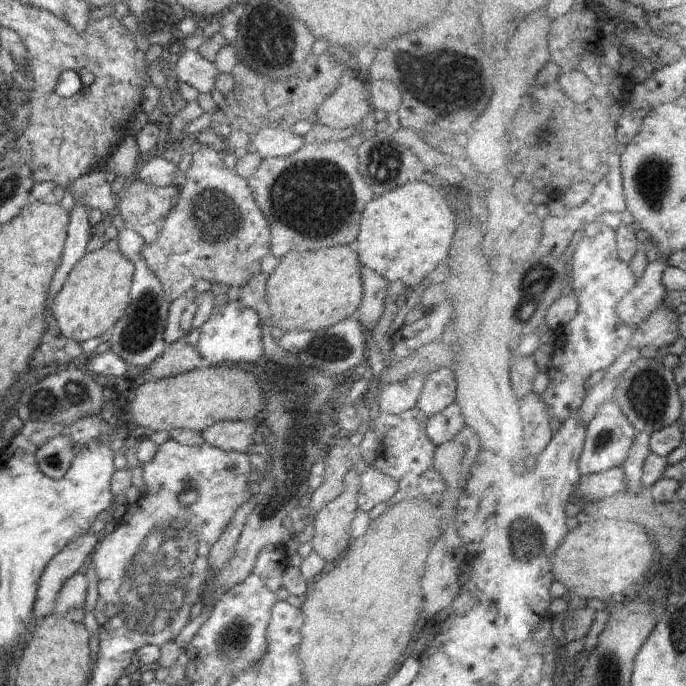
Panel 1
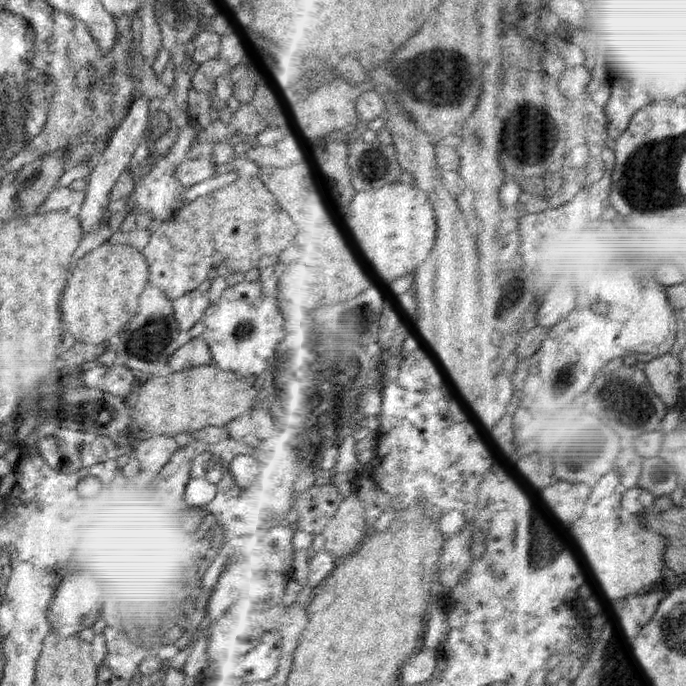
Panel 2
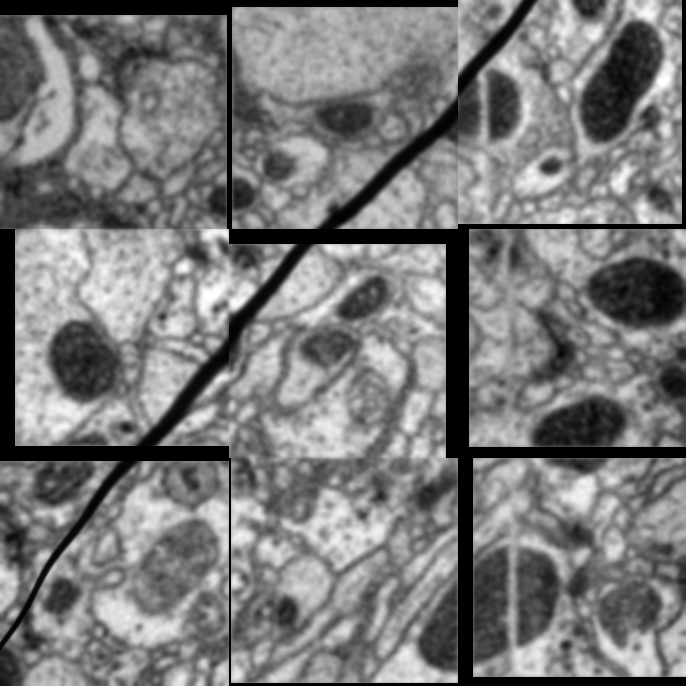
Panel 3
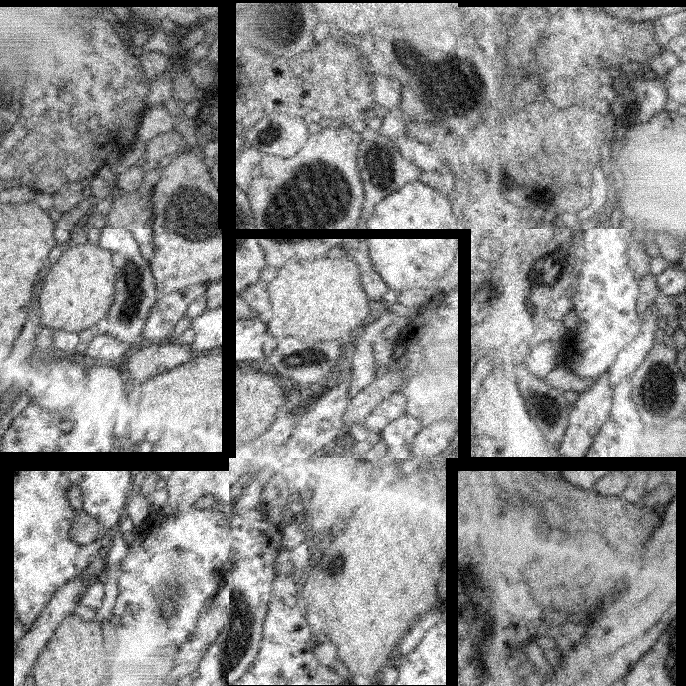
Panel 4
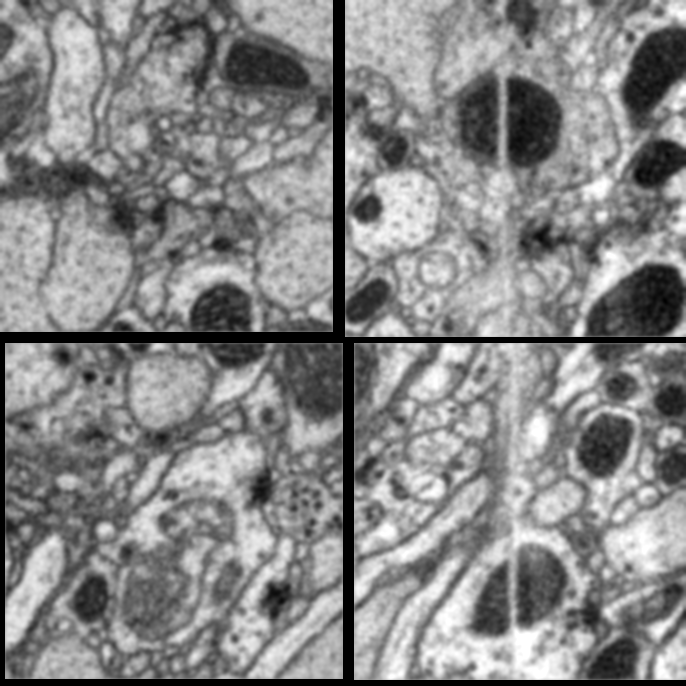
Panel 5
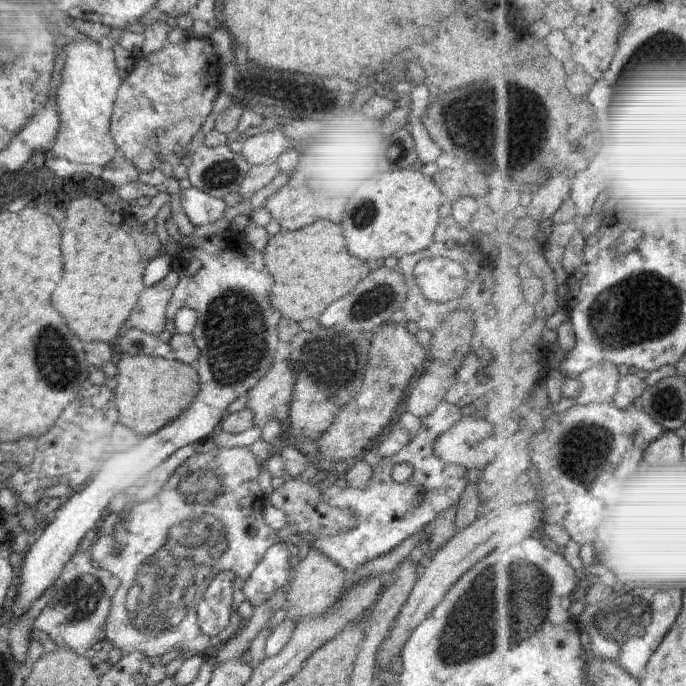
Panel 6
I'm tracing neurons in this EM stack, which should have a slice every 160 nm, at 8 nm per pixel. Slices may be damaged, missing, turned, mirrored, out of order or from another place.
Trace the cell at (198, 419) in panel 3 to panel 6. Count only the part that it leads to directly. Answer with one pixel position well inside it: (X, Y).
(156, 479)

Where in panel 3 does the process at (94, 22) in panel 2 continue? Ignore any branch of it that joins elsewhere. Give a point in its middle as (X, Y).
(96, 157)

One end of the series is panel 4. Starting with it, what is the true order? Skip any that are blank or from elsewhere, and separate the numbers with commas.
4, 1, 2, 5, 6, 3

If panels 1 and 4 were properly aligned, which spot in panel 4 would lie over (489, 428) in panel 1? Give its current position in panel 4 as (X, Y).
(495, 426)

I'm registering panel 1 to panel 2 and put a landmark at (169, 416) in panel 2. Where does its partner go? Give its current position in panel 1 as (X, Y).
(160, 415)

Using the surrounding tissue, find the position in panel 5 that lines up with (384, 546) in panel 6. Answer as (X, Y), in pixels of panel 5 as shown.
(395, 539)

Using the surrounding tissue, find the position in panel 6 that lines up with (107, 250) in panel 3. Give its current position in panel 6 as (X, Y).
(82, 253)

